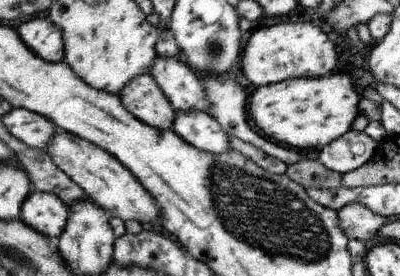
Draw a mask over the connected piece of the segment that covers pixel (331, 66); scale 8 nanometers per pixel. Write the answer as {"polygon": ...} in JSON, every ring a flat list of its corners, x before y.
{"polygon":[[306,21,281,22,255,29,243,48,243,56,240,56,240,68,255,88,277,84,285,79,310,79,330,75,336,70,335,66,335,44,321,28]]}

